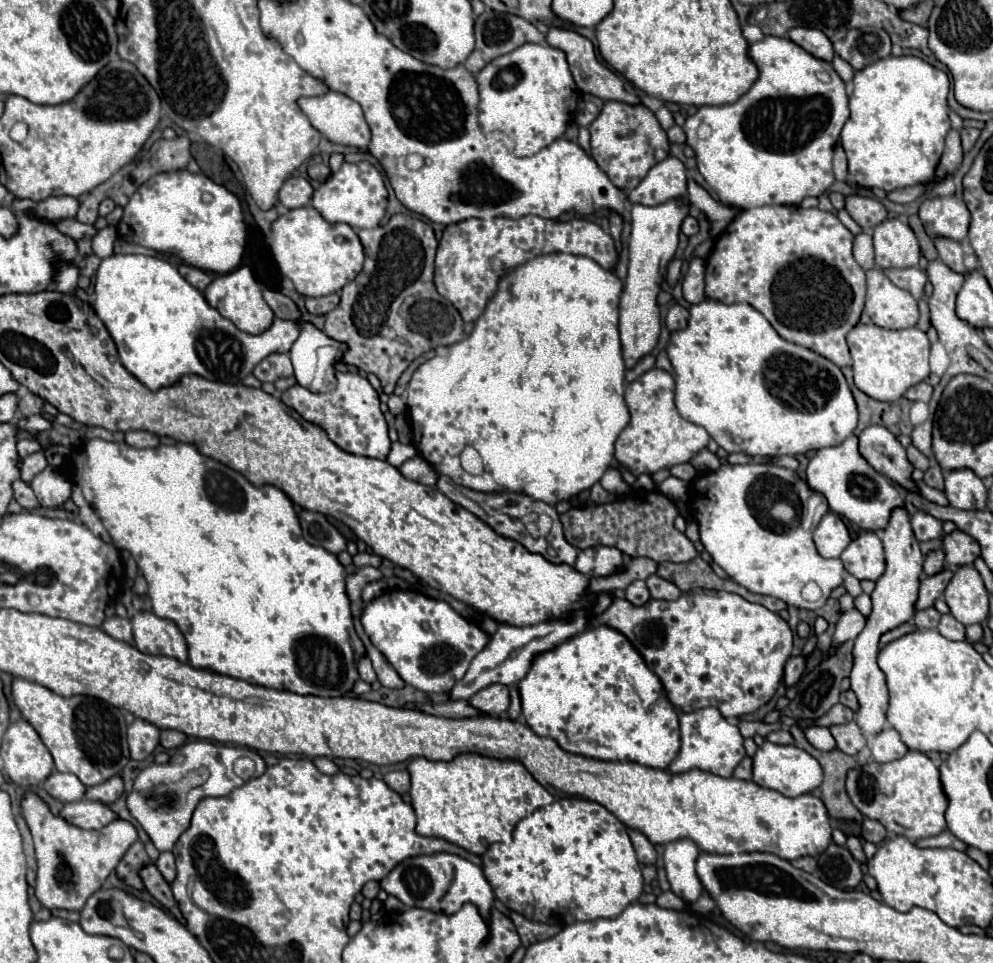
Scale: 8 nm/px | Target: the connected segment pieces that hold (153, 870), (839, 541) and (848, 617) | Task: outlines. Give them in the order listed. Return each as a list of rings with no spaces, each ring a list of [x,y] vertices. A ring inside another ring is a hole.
[[[150,862],[150,864],[142,866],[140,872],[138,872],[138,876],[142,878],[144,888],[146,888],[162,906],[164,906],[170,914],[174,914],[180,922],[184,922],[184,920],[182,920],[182,914],[180,914],[180,910],[178,910],[178,906],[176,906],[176,902],[174,902],[170,884],[164,880],[164,876],[162,876],[160,870],[156,868],[156,864]]]
[[[828,512],[814,530],[814,544],[820,556],[838,558],[842,550],[850,544],[850,534],[842,518],[834,518],[834,514]]]
[[[848,592],[842,594],[840,606],[842,606],[842,614],[840,614],[838,624],[836,624],[836,632],[834,632],[832,648],[830,648],[828,656],[834,656],[836,650],[838,650],[844,642],[854,640],[854,638],[864,630],[864,624],[866,624],[866,618],[854,608],[854,598],[852,598]]]

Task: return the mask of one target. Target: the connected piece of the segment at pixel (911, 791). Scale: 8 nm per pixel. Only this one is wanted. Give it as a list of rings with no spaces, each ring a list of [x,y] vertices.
[[[910,750],[906,756],[876,764],[870,762],[862,768],[850,770],[846,778],[846,792],[852,804],[870,820],[878,820],[886,830],[892,830],[910,840],[936,836],[946,830],[944,810],[946,798],[940,786],[938,768],[928,756],[914,756],[918,752]]]

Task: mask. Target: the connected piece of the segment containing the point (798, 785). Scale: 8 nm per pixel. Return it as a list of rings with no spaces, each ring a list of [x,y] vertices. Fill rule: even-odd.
[[[764,742],[756,754],[754,754],[754,770],[752,770],[752,780],[758,786],[772,788],[788,798],[796,798],[802,794],[812,792],[816,786],[822,782],[822,770],[820,764],[806,752],[796,746],[780,746],[772,742]]]

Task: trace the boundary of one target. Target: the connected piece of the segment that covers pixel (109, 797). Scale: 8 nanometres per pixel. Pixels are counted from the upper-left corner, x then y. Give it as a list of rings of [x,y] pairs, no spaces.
[[[112,776],[106,782],[102,782],[100,786],[92,786],[86,790],[86,798],[92,802],[102,802],[102,804],[110,804],[116,798],[120,798],[124,794],[124,782],[122,776]]]

